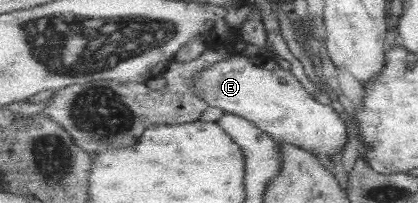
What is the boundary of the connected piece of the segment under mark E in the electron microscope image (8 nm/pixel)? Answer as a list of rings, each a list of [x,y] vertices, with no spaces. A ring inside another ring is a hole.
[[[241,53],[230,56],[226,61],[219,61],[206,68],[197,77],[197,92],[208,102],[208,106],[219,108],[224,114],[238,115],[247,118],[262,128],[266,133],[276,138],[276,141],[297,145],[298,149],[308,150],[315,155],[334,155],[344,149],[348,143],[346,135],[346,122],[334,109],[332,105],[320,103],[320,98],[314,98],[304,85],[294,77],[292,72],[280,68],[278,63],[271,58],[256,55],[254,57],[244,56]]]

